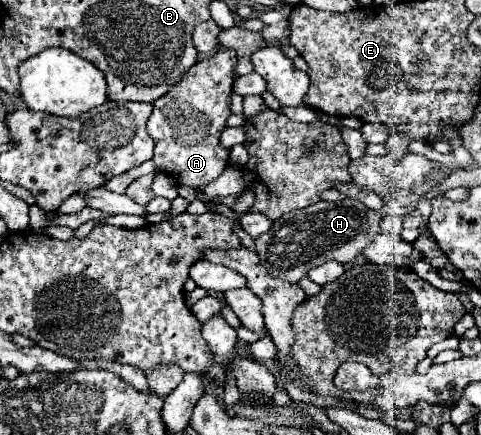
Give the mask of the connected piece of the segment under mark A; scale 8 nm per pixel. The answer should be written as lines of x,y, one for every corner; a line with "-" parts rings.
218,50
216,56
196,62
196,66
188,74
184,74
184,78
174,86
174,90
170,90
162,98
158,98
158,102
153,103
152,116
148,118
148,134
156,142
154,162
160,172
170,174
180,184
200,188
210,180
214,180
216,176
220,176
220,172
228,164
228,150
220,146
220,132
224,130
226,118
230,116
228,106
230,106
230,94
234,82
234,74
232,74
234,66
236,66
234,50

